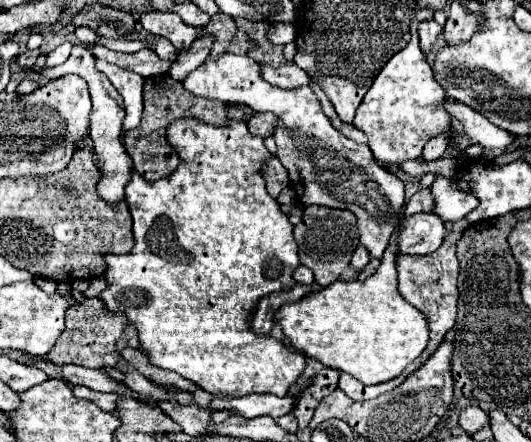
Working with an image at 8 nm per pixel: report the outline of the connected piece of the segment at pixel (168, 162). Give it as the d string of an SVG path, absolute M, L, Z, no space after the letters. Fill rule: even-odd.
M167 74L163 76L153 76L145 80L145 92L143 92L143 100L145 100L145 110L141 116L141 124L133 130L127 130L123 136L123 144L127 154L133 160L133 168L145 178L145 180L157 180L157 178L165 178L169 176L177 164L179 158L173 152L173 148L167 142L167 134L165 128L181 118L181 116L195 116L201 122L207 124L227 124L227 114L225 114L225 104L219 100L209 100L209 98L201 98L201 96L193 96L189 94L181 82L173 82Z

